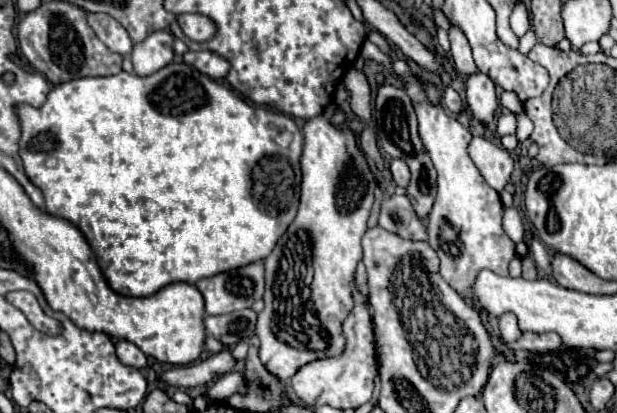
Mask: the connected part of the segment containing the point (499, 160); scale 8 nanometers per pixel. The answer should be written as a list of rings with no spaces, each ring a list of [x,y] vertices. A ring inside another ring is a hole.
[[[474,137],[468,145],[468,155],[480,169],[486,183],[496,191],[502,191],[514,171],[514,159],[510,153],[484,137]]]

